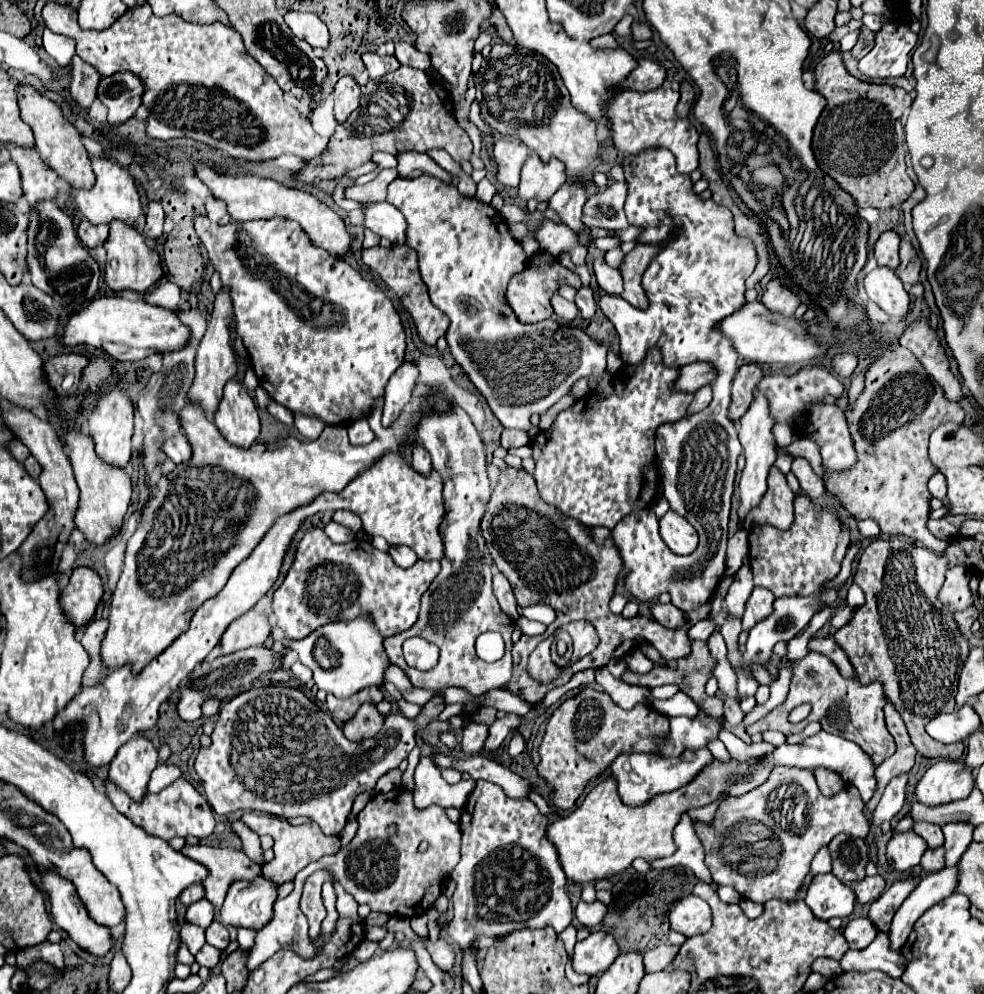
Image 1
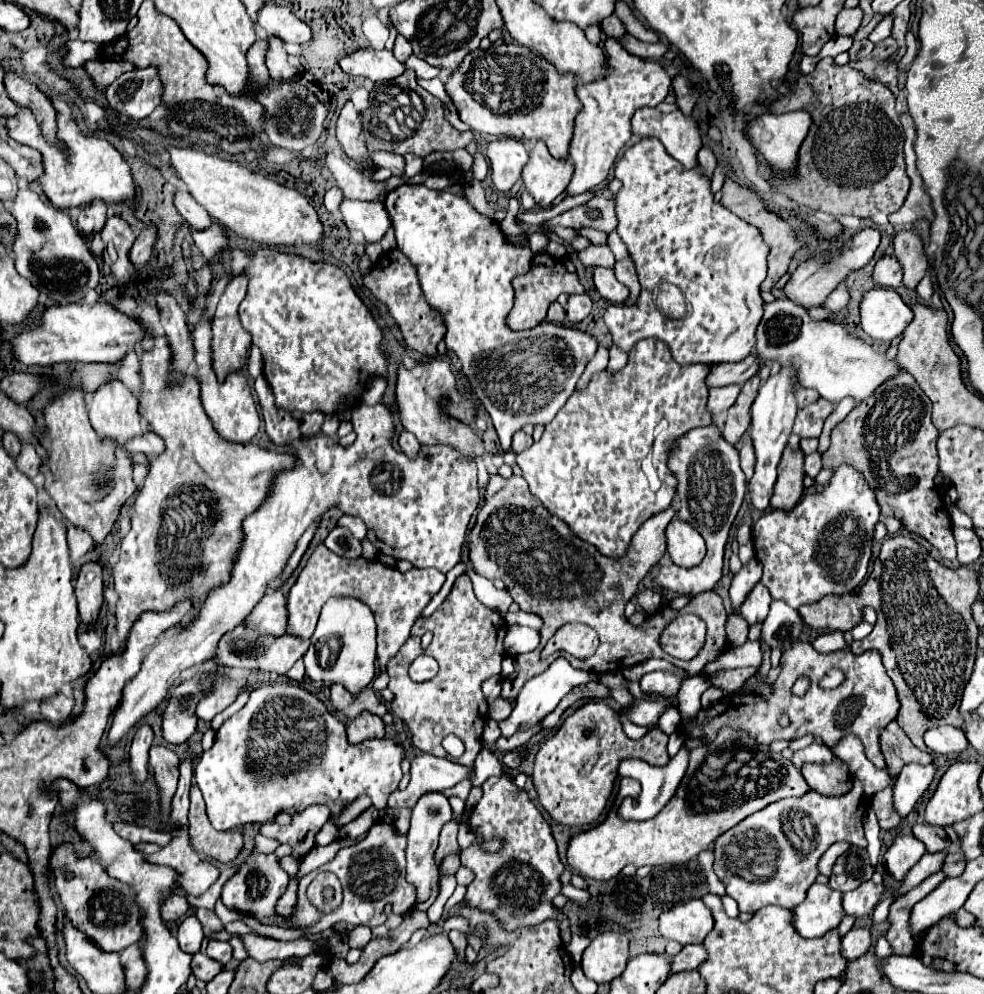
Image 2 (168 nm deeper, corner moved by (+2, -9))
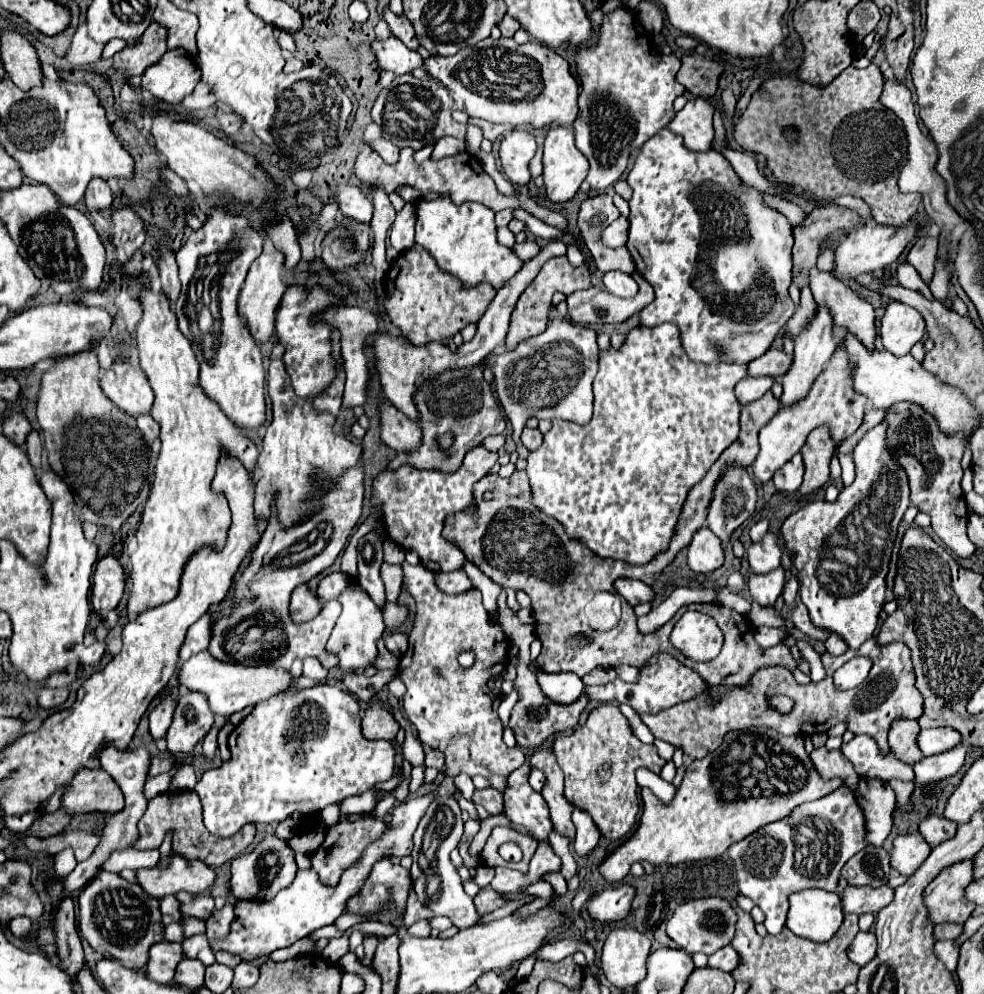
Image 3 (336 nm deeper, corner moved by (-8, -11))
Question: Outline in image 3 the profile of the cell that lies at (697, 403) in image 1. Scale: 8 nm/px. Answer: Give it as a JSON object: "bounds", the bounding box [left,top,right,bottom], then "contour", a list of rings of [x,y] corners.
{"bounds":[735,376,777,404],"contour":[[[747,376],[735,386],[735,392],[741,404],[749,404],[753,400],[759,400],[767,390],[771,390],[775,382],[777,378],[773,376]]]}

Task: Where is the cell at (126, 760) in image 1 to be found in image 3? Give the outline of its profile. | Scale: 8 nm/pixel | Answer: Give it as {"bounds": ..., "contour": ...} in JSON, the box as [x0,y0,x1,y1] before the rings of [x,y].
{"bounds":[149,696,177,738],"contour":[[[169,696],[153,708],[153,712],[149,714],[149,730],[151,730],[153,738],[163,738],[167,734],[167,728],[171,726],[175,706],[177,706],[177,700]]]}

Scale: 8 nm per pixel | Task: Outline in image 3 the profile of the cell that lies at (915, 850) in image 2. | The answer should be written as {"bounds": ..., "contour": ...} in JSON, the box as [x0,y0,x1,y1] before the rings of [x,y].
{"bounds":[891,832,931,876],"contour":[[[919,832],[897,836],[891,850],[891,866],[903,876],[911,876],[927,860],[929,852],[931,846],[919,836]]]}

